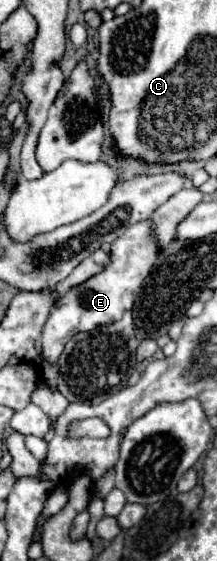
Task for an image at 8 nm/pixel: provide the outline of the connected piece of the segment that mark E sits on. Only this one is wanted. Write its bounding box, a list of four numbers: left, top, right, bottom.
[43,219,159,363]

